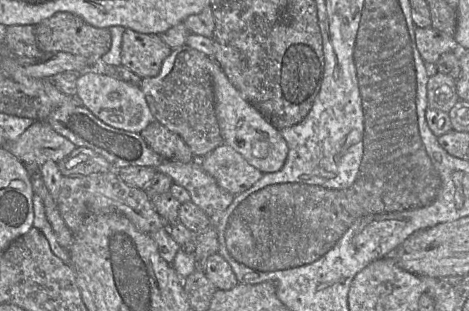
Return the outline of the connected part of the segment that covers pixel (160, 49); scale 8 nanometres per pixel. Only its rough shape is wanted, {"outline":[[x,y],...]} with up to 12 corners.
{"outline":[[125,28],[121,65],[154,77],[172,48],[159,35]]}

